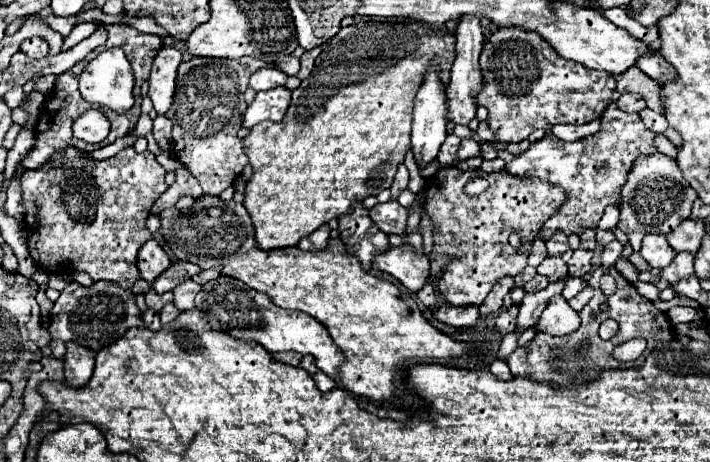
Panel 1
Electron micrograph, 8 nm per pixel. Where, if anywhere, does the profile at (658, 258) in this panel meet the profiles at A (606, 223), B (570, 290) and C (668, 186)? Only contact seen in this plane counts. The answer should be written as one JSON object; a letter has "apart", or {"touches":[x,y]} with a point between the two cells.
{"A":"apart","B":"apart","C":{"touches":[646,235]}}

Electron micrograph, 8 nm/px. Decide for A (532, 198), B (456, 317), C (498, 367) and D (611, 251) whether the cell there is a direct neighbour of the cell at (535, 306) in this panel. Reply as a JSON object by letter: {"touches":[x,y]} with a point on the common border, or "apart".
{"A":"apart","B":"apart","C":"apart","D":"apart"}

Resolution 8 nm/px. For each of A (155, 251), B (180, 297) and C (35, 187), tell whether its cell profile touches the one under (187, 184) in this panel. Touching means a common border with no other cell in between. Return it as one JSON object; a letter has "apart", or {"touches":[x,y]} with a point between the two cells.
{"A":"apart","B":"apart","C":{"touches":[155,200]}}

